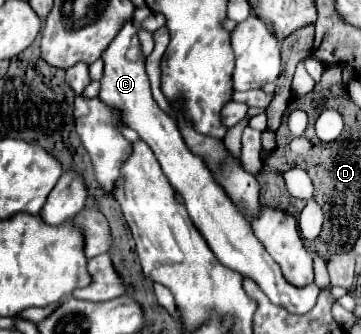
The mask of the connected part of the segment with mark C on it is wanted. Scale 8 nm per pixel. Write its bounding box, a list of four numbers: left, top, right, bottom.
[98,20,320,314]

